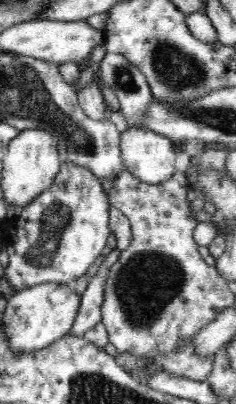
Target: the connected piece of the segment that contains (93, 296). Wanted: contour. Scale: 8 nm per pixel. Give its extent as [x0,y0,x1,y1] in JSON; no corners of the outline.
[69,247,122,336]

